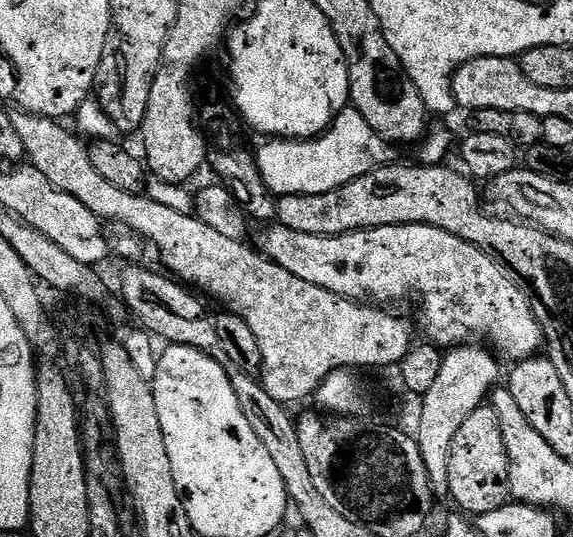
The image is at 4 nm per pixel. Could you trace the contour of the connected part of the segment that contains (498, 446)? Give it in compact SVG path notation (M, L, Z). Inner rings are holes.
M484 405L469 413L465 425L461 425L457 437L453 437L447 491L461 510L468 511L463 512L468 516L493 513L493 509L501 509L511 499L508 473L509 457L505 453L505 437L501 437L501 421L497 421L497 413L492 407Z

